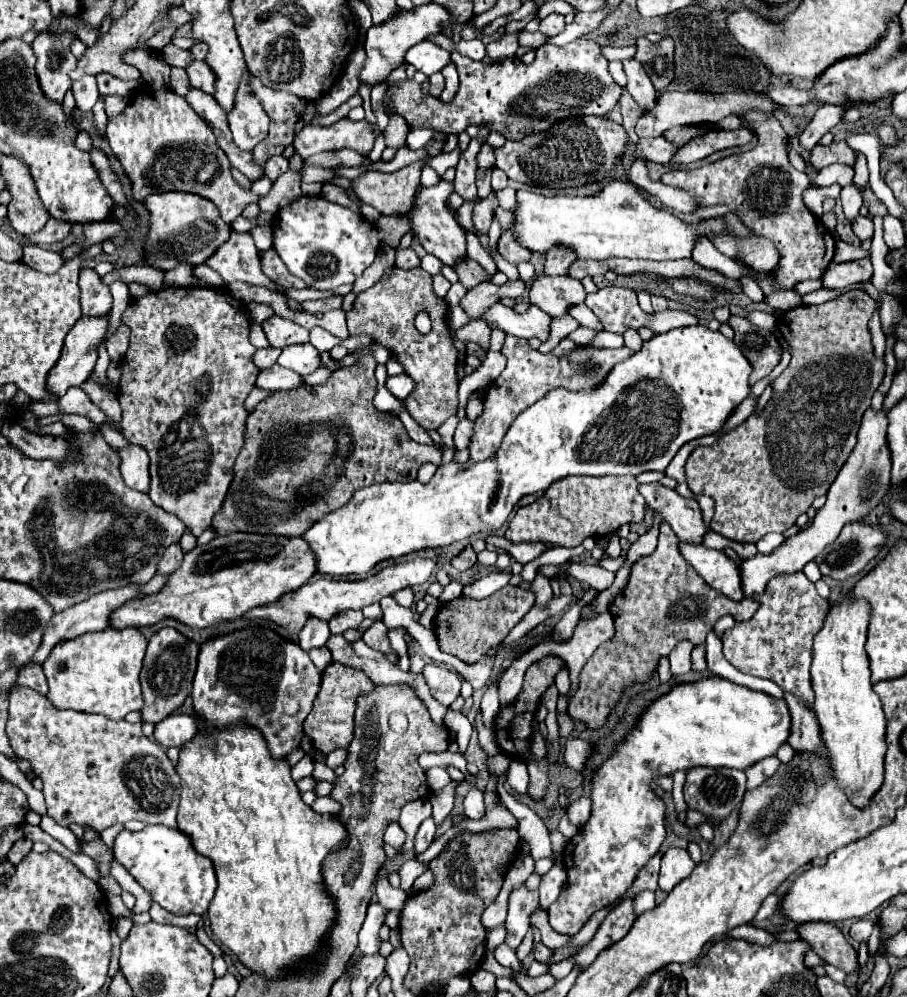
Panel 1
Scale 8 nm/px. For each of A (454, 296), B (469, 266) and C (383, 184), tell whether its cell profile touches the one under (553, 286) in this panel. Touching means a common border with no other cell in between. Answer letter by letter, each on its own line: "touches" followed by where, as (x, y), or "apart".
A: apart
B: apart
C: apart

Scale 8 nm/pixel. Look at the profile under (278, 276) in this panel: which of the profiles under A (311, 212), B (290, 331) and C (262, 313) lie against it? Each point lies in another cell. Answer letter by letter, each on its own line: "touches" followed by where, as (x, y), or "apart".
A: touches (287, 268)
B: apart
C: apart

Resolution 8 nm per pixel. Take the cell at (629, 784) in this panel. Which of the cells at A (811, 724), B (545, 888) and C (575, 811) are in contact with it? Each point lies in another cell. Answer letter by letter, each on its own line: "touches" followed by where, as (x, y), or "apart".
A: touches (790, 718)
B: touches (565, 871)
C: touches (589, 814)

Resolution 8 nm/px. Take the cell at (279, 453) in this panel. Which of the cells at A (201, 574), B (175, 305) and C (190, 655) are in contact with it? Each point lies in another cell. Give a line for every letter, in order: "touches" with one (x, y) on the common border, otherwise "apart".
A: touches (259, 533)
B: touches (232, 469)
C: apart

